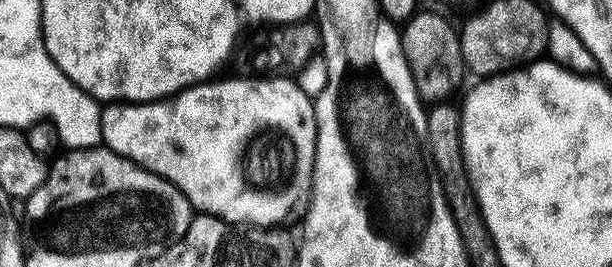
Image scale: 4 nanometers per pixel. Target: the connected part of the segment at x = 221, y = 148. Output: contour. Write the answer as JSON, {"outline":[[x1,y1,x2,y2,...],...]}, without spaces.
{"outline":[[222,79,219,83,207,81,185,88,173,97,151,101,149,103,128,103,114,101,105,104,101,113,101,135,103,144,120,157,139,163,144,169,156,173,176,185,188,197,191,208,198,213,218,215,230,223,243,225,273,226,285,224,289,215,305,212,310,202,310,190,314,180,314,154,318,140,318,126,314,116,314,99,290,79]]}

